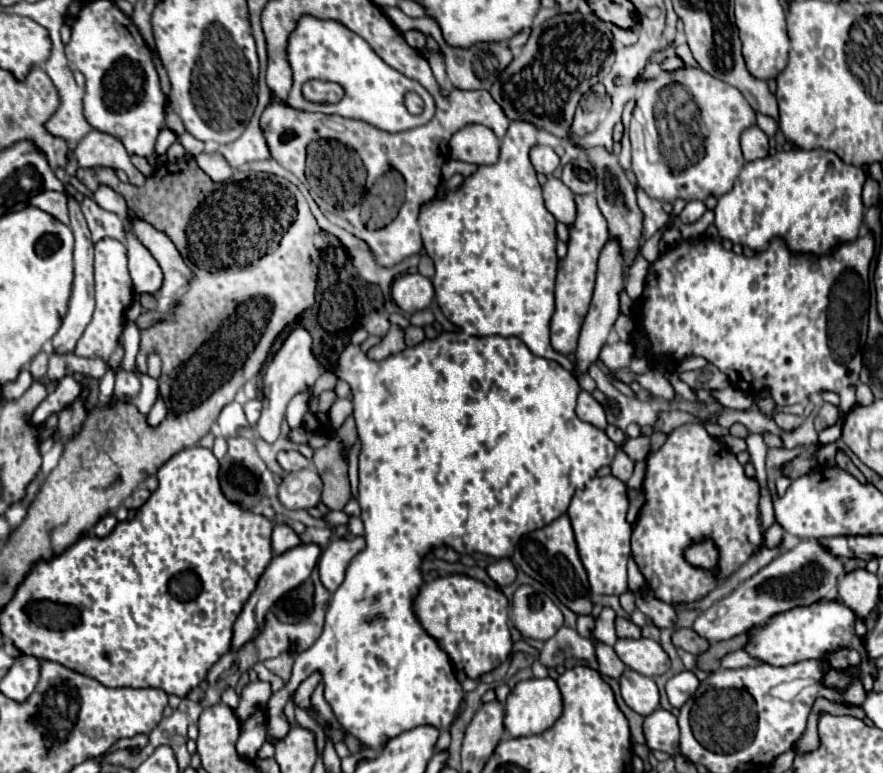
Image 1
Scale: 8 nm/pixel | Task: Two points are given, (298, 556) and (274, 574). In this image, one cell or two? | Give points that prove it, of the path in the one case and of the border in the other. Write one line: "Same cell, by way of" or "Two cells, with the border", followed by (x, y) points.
Same cell, by way of (285, 564)

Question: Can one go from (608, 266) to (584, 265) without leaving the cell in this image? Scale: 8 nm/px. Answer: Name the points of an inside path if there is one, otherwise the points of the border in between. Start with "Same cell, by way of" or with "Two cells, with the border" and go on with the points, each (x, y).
Two cells, with the border (578, 345), (580, 332), (594, 293), (598, 258), (605, 243), (610, 238)

